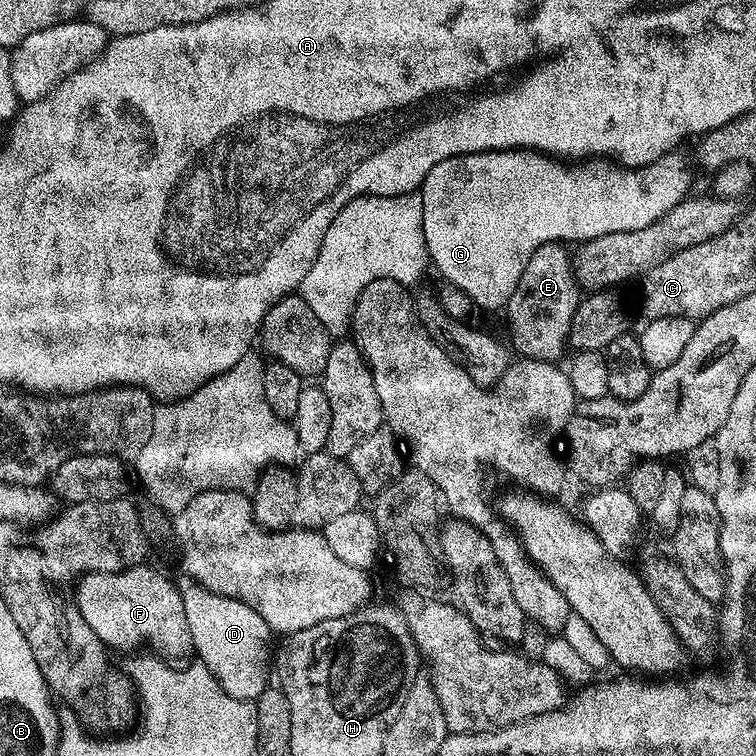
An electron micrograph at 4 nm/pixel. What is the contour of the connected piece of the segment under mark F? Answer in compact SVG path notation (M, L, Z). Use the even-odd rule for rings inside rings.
M128 566L123 572L89 572L81 576L74 588L76 608L109 649L140 648L145 644L165 661L183 661L183 656L191 657L194 652L183 594L170 577L159 572L159 567L148 567Z

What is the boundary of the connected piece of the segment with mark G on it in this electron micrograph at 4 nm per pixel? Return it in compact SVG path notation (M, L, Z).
M503 148L497 152L472 152L468 156L446 158L446 162L438 162L438 166L434 166L434 170L430 170L430 174L426 174L424 185L418 189L418 195L422 202L422 234L426 238L428 259L434 268L436 264L437 270L444 275L443 279L447 283L461 287L473 299L477 309L503 309L507 305L508 294L514 290L514 286L518 286L518 278L522 278L522 270L526 270L526 262L530 262L530 254L534 254L534 250L538 250L538 246L569 242L568 240L583 242L602 238L602 234L618 234L622 230L642 230L642 226L650 226L650 222L658 222L662 218L662 214L674 210L674 206L681 204L693 191L693 188L692 172L688 169L688 160L678 151L668 151L664 156L639 166L625 166L623 163L613 162L608 158L588 158L583 161L585 164L568 165L563 164L565 161L555 155L545 154L543 151L530 148Z

